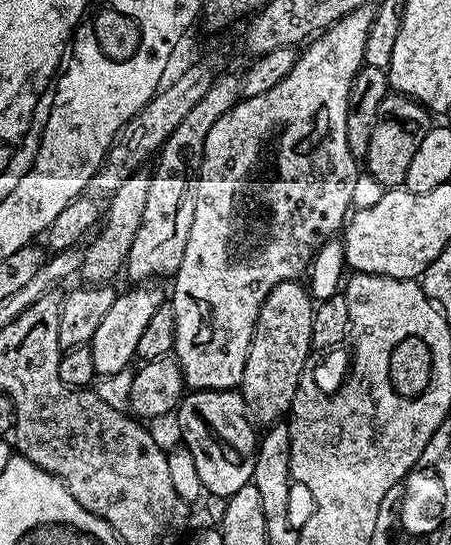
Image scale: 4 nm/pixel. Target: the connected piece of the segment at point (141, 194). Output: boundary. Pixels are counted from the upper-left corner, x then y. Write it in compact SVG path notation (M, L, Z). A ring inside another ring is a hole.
M146 172L135 173L117 191L110 194L108 205L105 205L105 216L101 221L103 234L83 249L83 266L78 271L84 282L93 285L114 282L115 273L122 274L129 255L129 247L133 247L133 235L137 235L137 227L141 227L141 215L145 215L145 199L149 199L150 176Z

